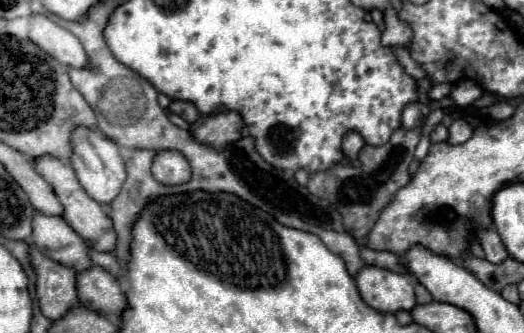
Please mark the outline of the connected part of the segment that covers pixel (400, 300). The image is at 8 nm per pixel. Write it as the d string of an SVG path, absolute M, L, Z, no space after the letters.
M365 265L357 277L355 277L355 283L357 283L357 289L363 297L363 301L377 309L377 311L383 311L383 313L395 313L395 311L411 311L411 307L415 307L415 289L413 285L409 283L409 279L403 275L403 273L395 273L395 271L389 271L389 269L381 269L381 267L373 267L373 265Z

